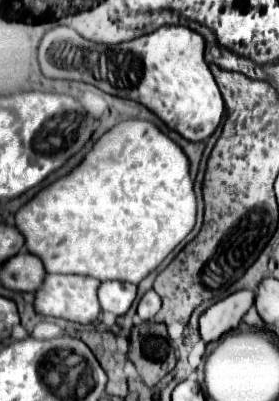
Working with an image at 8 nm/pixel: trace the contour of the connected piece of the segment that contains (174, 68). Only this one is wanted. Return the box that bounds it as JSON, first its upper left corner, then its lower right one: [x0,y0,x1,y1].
[39,25,225,141]

